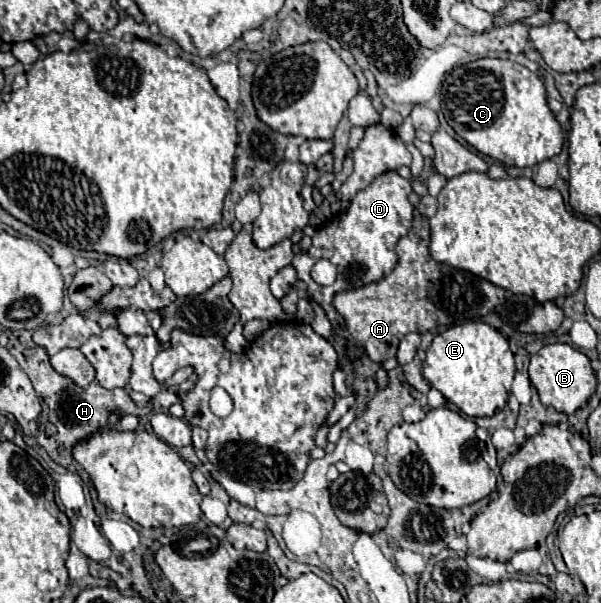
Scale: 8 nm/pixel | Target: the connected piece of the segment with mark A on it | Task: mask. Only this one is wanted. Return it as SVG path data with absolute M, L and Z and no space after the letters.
M416 215L412 229L396 245L398 263L392 273L380 281L362 285L360 289L340 291L332 301L336 313L342 315L348 339L354 339L376 363L394 357L404 335L412 331L434 331L438 327L440 315L448 317L448 325L476 321L504 301L504 289L492 285L490 281L450 265L444 265L442 269L442 263L436 263L430 257L428 243L428 219L424 215Z

